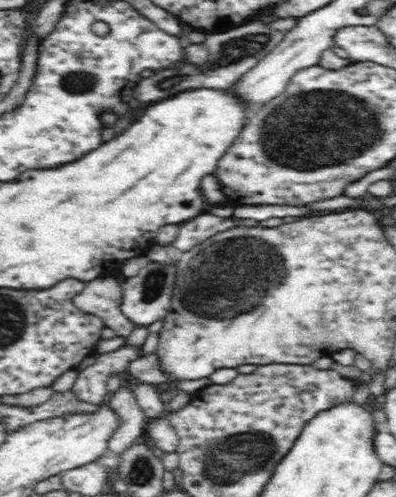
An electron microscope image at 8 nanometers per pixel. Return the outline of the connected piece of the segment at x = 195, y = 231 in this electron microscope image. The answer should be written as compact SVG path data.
M203 213L199 217L181 223L177 237L172 241L172 246L183 251L189 251L195 245L207 241L209 237L218 233L245 225L245 227L277 227L283 224L281 218L273 217L267 221L253 221L253 219L237 219L237 217L218 217L217 215Z

